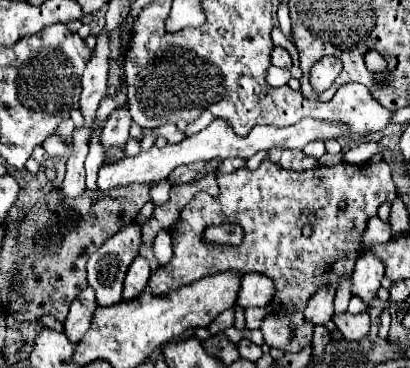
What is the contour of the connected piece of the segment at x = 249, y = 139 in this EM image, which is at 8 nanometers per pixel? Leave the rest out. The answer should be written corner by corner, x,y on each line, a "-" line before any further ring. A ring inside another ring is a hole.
216,118
208,128
204,128
200,134
188,136
182,144
166,144
164,148
156,148
152,146
150,150
140,152
138,156
130,156
126,160
114,162
114,164
104,164
98,172
98,190
110,190
110,188
118,188
118,186
126,186
126,184
150,184
154,180
162,180
168,178
170,172
182,164
192,164
196,160
224,160
230,156
240,156
240,158
252,158
256,152
260,150
270,150
276,146
282,148
304,148
308,142
312,140
330,140
330,138
338,138
342,134
350,134
346,132
346,128
342,128
342,124
322,124
318,120
300,120
298,124
290,126
290,128
274,128
274,126
258,126
252,128
248,136
240,138
234,136
234,130
230,128
230,124
222,118

